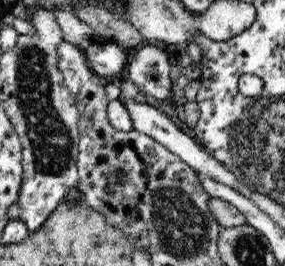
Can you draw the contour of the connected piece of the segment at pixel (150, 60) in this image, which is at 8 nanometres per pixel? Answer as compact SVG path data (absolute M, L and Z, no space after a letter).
M145 43L129 57L129 80L151 100L166 100L172 82L170 81L171 58L166 55L162 45Z

